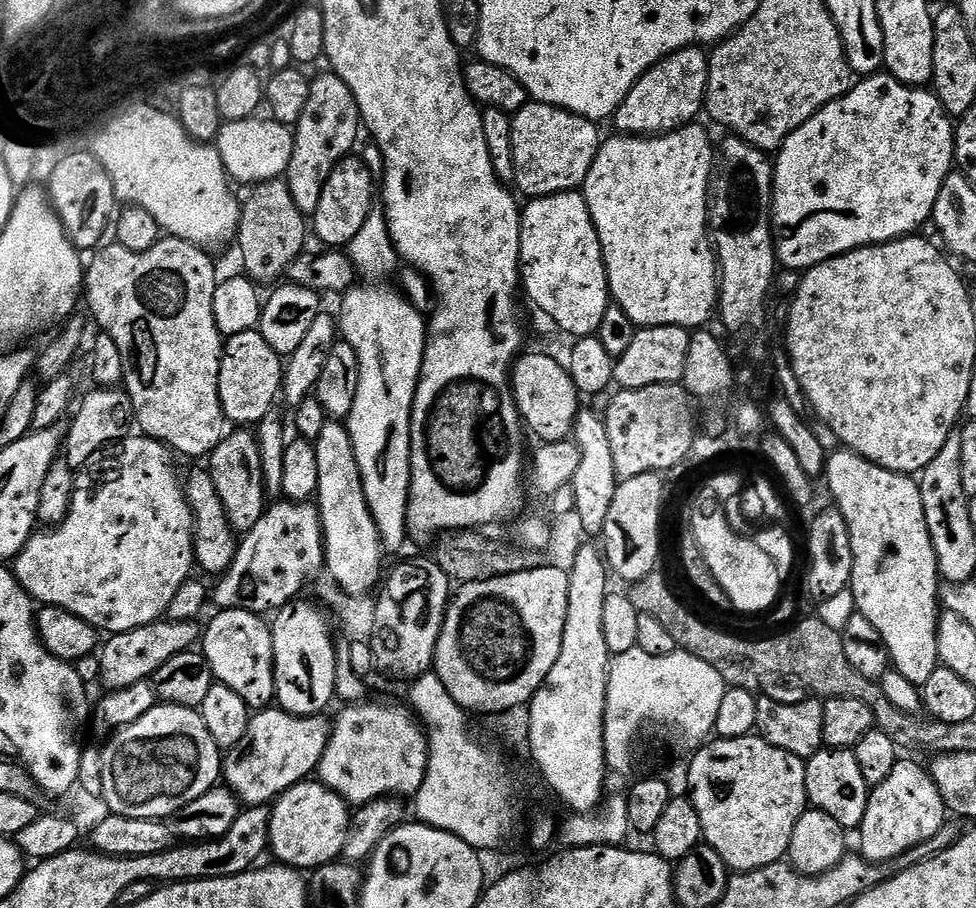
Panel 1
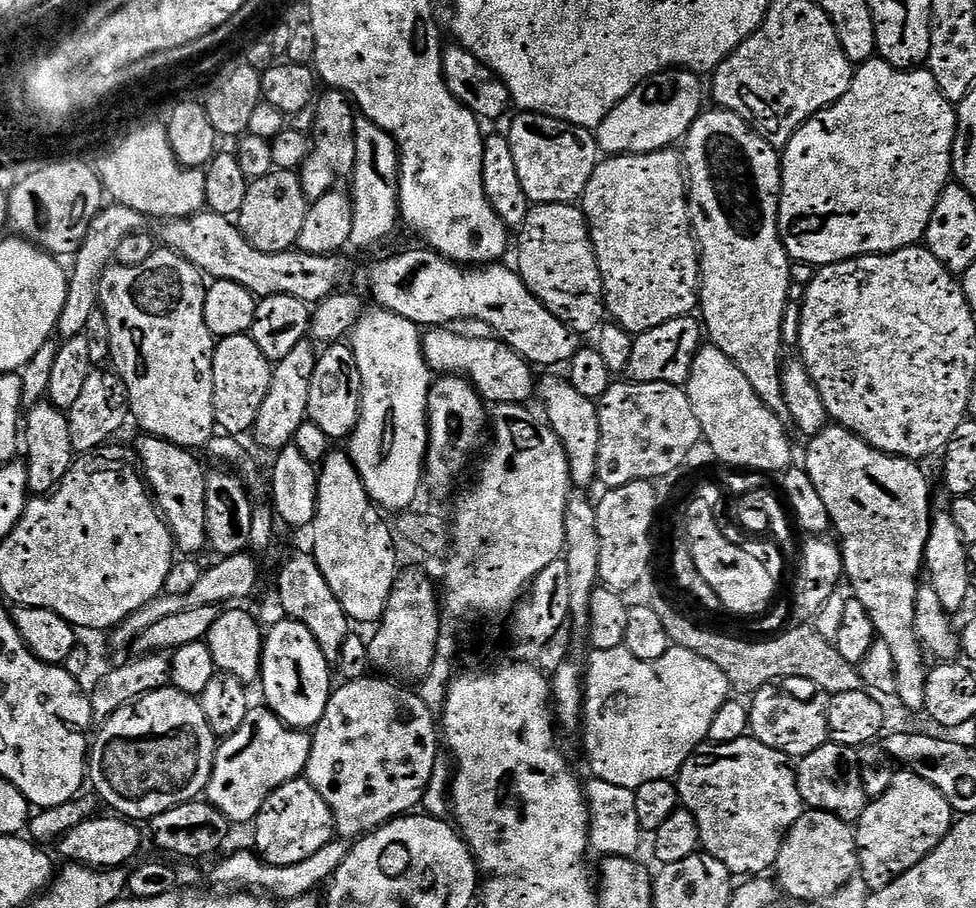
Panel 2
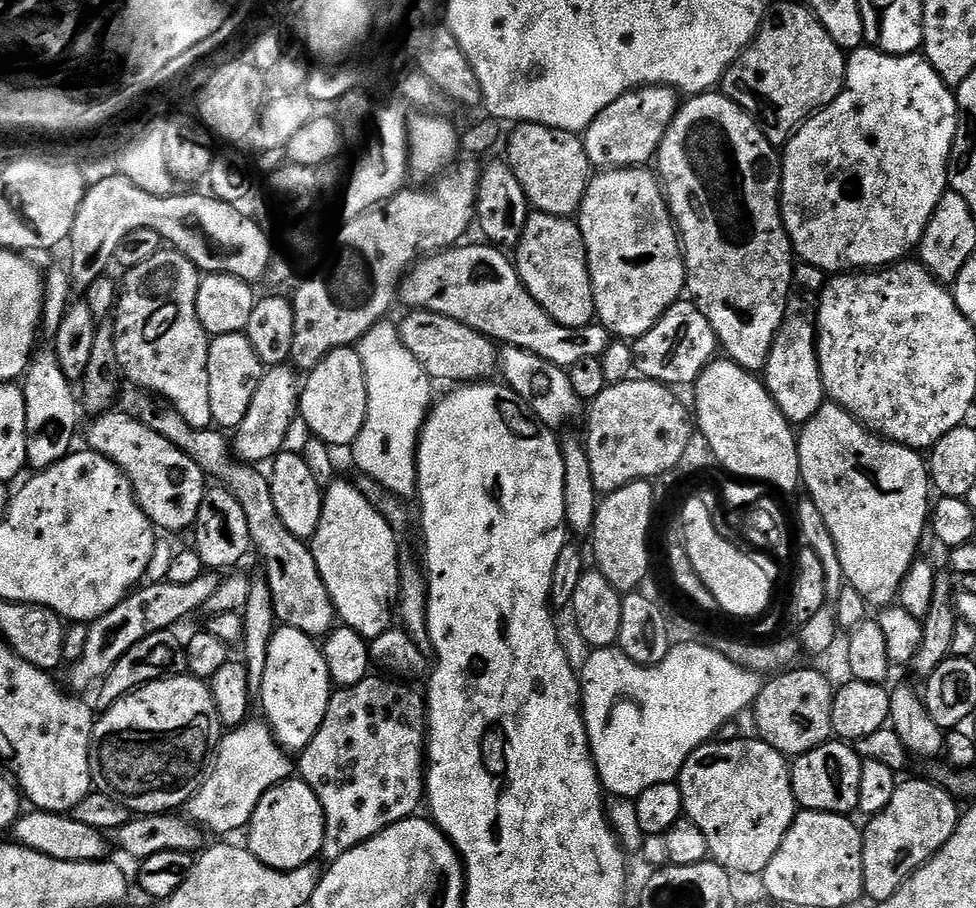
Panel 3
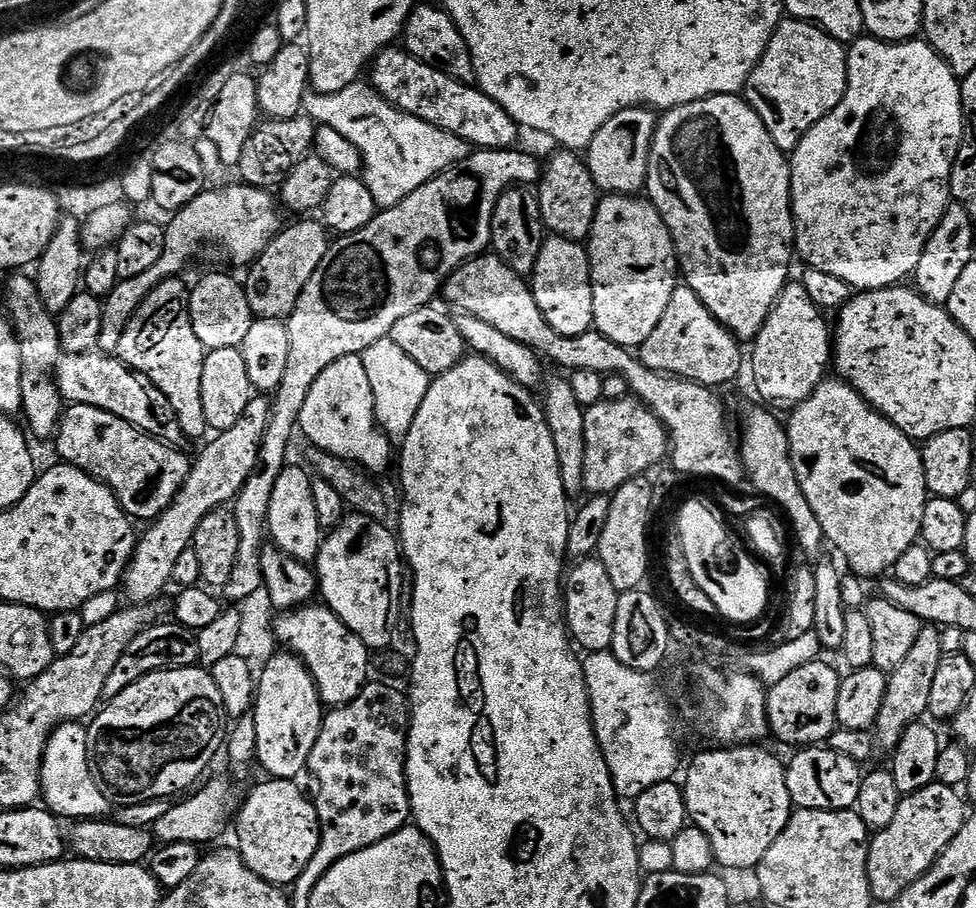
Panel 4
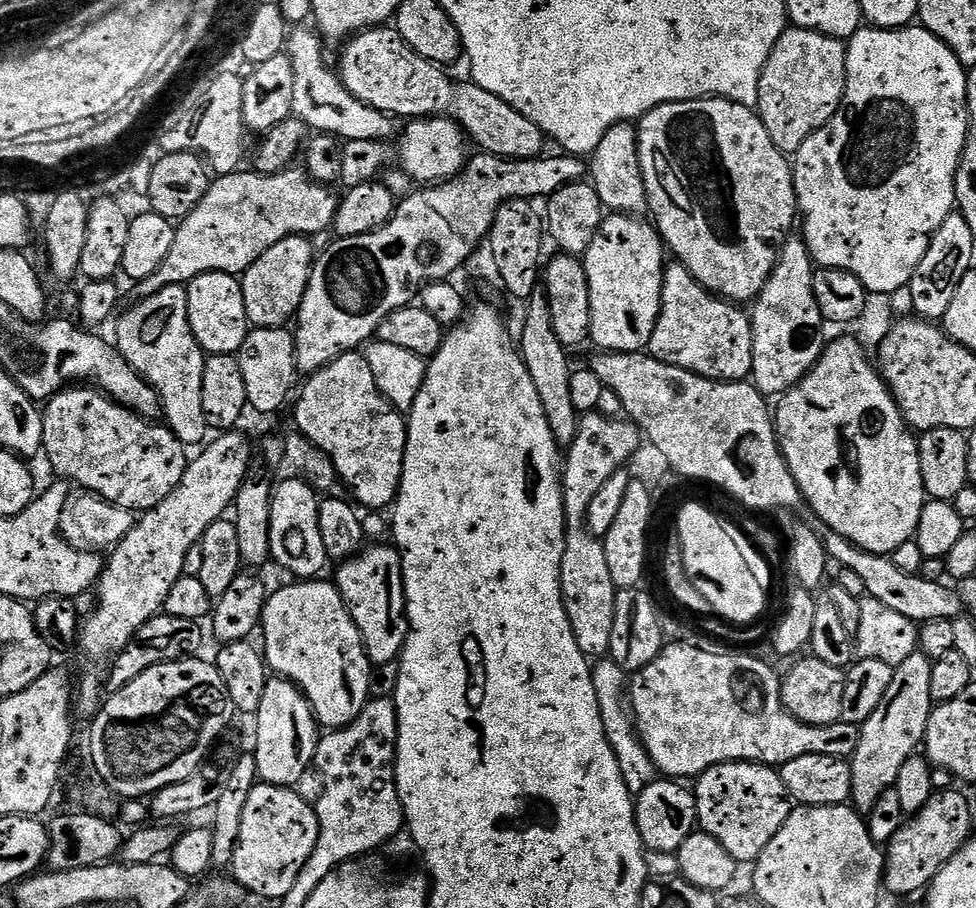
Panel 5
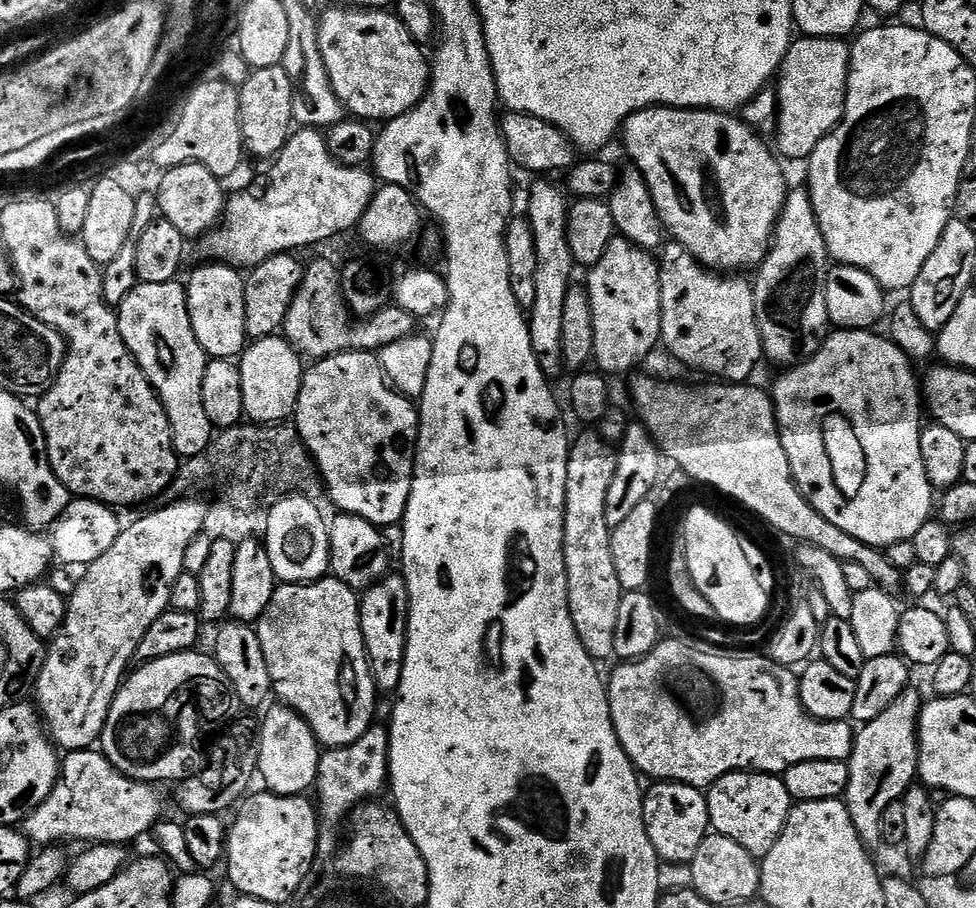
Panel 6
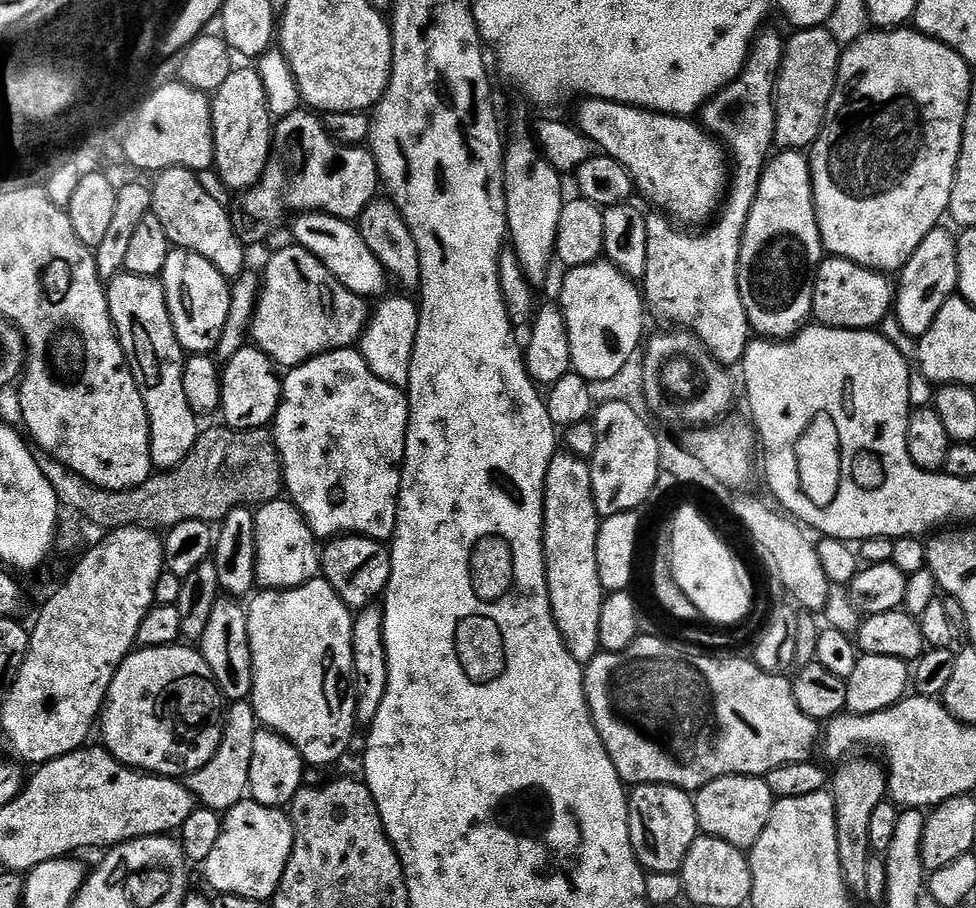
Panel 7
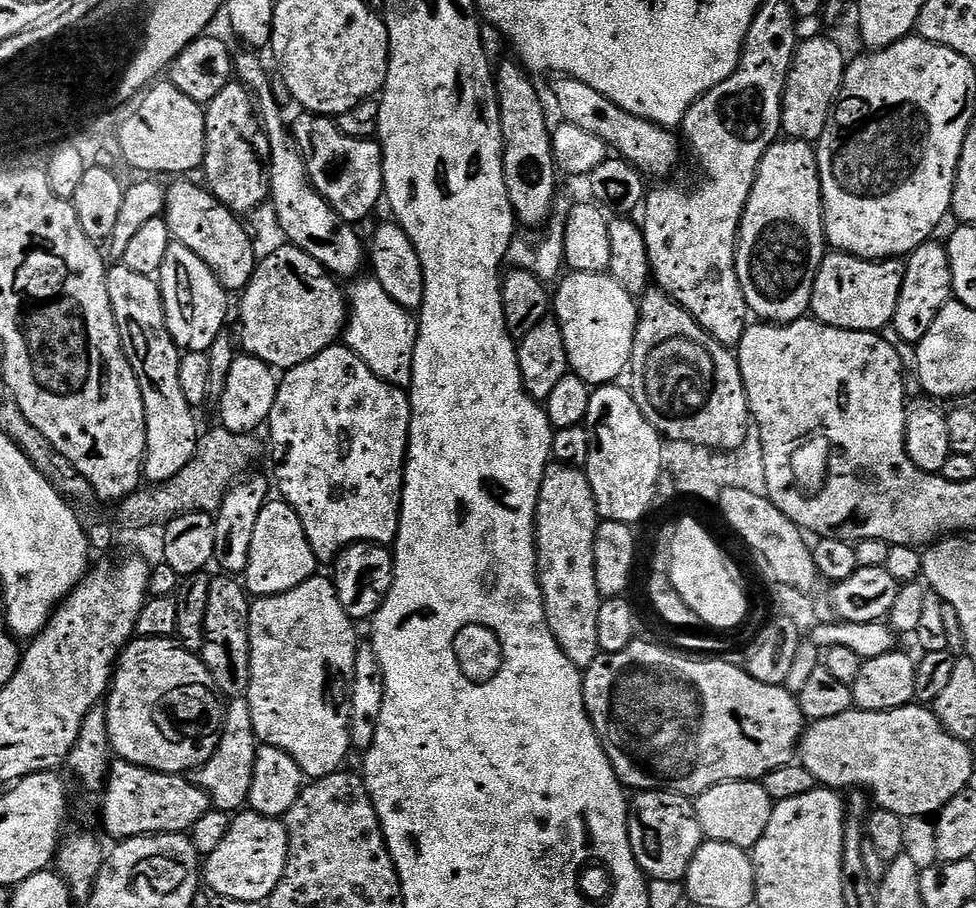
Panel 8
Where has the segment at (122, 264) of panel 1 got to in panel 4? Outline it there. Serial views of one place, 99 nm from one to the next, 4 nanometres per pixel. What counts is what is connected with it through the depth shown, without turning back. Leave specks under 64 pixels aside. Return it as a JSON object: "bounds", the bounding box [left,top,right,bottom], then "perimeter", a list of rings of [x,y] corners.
{"bounds":[118,278,210,441],"perimeter":[[[173,278],[162,282],[142,302],[142,306],[129,321],[122,334],[122,342],[118,349],[118,356],[133,372],[147,378],[154,387],[162,391],[169,398],[177,414],[177,421],[181,424],[187,439],[203,441],[204,435],[209,435],[210,429],[206,422],[206,410],[202,408],[202,366],[206,349],[202,342],[198,342],[198,334],[194,334],[194,326],[190,318],[190,288],[183,284],[183,279]]]}

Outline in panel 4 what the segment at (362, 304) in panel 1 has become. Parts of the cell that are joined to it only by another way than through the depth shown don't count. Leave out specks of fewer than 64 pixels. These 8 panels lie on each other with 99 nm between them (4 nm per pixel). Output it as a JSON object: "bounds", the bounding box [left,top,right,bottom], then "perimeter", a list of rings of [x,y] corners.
{"bounds":[362,338,430,438],"perimeter":[[[391,338],[374,342],[362,354],[366,374],[370,377],[370,390],[374,390],[376,403],[376,422],[389,437],[403,438],[414,426],[414,418],[418,414],[418,406],[422,406],[422,398],[426,398],[430,377],[410,354],[406,354]]]}

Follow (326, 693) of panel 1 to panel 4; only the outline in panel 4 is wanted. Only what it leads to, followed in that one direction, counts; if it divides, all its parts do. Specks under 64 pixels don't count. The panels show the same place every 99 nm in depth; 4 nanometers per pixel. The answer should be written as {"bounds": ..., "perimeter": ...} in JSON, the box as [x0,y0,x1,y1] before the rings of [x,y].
{"bounds":[254,650,326,780],"perimeter":[[[280,650],[259,669],[254,713],[257,724],[256,760],[259,767],[264,767],[269,777],[278,780],[296,780],[299,772],[303,773],[308,767],[308,759],[314,750],[314,742],[318,742],[318,734],[324,725],[326,715],[320,691],[316,689],[314,678],[299,656],[288,650]]]}

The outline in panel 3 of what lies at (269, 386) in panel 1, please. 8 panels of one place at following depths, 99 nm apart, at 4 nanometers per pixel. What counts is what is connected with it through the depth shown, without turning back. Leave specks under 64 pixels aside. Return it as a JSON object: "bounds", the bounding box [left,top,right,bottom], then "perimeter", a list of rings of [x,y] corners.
{"bounds":[208,332,266,430],"perimeter":[[[244,332],[233,336],[217,336],[208,345],[208,373],[210,374],[210,414],[213,425],[220,430],[235,430],[246,418],[254,394],[262,382],[266,366],[258,358],[254,346]]]}

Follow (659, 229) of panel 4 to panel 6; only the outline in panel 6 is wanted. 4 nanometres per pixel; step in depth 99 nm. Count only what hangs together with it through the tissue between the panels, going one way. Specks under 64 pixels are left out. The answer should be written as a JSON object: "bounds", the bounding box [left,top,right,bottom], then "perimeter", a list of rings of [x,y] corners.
{"bounds":[586,238,660,374],"perimeter":[[[613,238],[609,241],[604,252],[600,256],[600,260],[596,264],[591,265],[587,269],[588,272],[588,298],[586,297],[586,308],[590,313],[590,321],[592,328],[592,356],[594,357],[594,364],[596,360],[595,367],[599,369],[601,373],[609,374],[608,372],[624,372],[627,368],[632,368],[636,364],[636,359],[639,356],[644,356],[652,348],[652,343],[657,343],[658,337],[660,335],[660,278],[658,275],[658,264],[655,259],[652,260],[647,251],[637,247],[636,244],[632,244],[623,238]]]}

